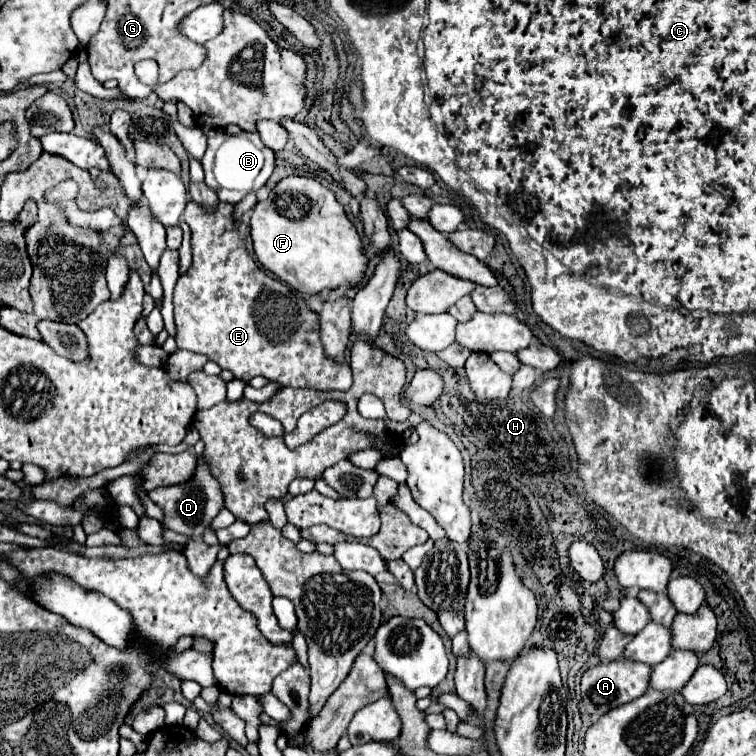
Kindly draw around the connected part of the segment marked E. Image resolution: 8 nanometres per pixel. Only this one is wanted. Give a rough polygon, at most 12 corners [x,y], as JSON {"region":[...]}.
{"region":[[189,202],[177,348],[233,376],[349,390],[317,314]]}

